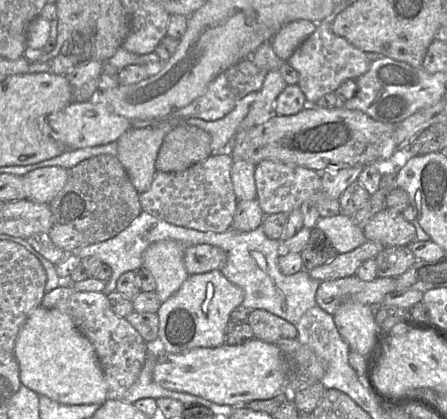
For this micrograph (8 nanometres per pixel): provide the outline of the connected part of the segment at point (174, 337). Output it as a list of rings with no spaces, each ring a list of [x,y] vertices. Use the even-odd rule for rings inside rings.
[[[220,270],[189,275],[180,289],[164,301],[158,312],[159,340],[166,352],[178,354],[198,347],[225,344],[231,312],[244,300],[244,291],[231,283]]]

